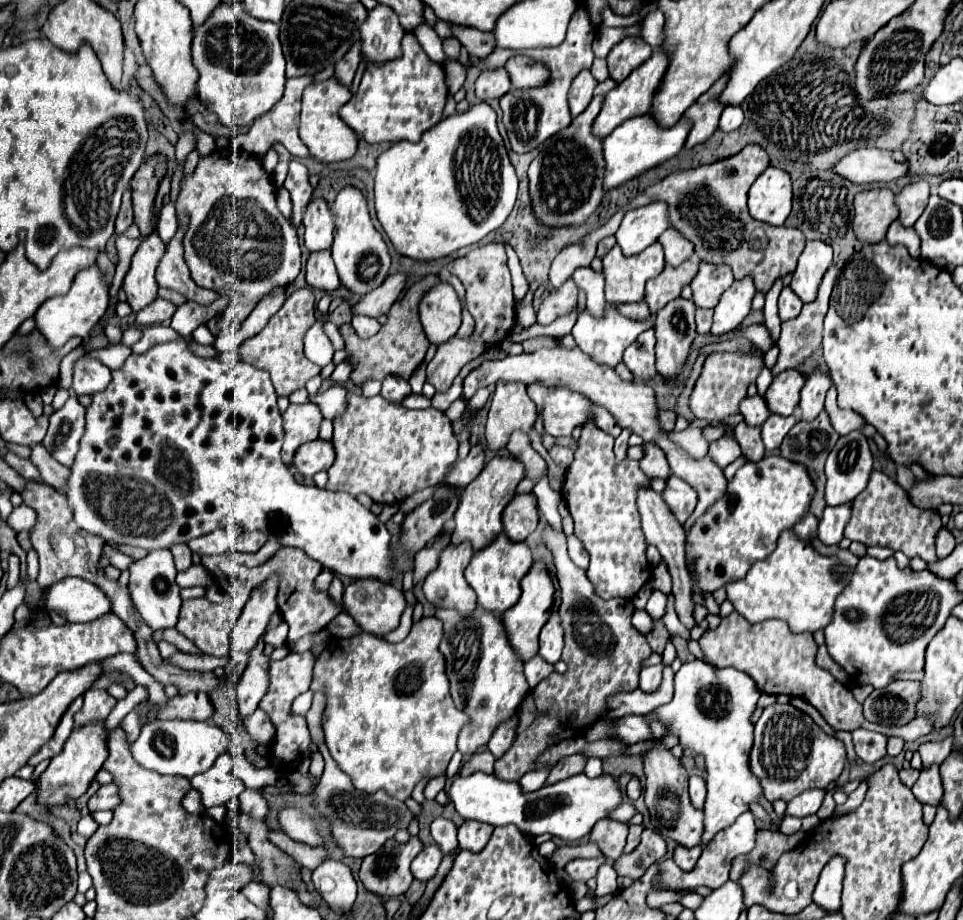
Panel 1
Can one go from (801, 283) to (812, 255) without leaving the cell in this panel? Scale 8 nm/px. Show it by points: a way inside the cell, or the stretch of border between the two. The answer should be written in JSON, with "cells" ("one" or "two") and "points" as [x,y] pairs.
{"cells":"one","points":[[802,269]]}

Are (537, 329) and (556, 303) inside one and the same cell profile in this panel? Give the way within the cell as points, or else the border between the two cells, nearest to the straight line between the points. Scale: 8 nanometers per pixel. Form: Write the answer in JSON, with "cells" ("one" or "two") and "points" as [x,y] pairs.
{"cells":"two","points":[[537,322],[540,325],[547,326],[553,323],[554,321],[559,320],[560,317],[568,316],[569,314],[572,314],[575,310],[578,309]]}

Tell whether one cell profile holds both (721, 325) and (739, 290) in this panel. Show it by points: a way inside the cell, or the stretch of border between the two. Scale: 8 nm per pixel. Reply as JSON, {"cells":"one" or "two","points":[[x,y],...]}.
{"cells":"one","points":[[738,308]]}

